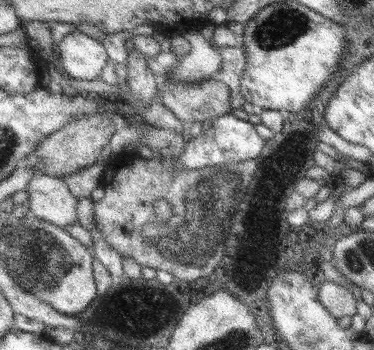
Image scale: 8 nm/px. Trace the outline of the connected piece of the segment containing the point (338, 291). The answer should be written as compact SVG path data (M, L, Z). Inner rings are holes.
M318 280L318 295L321 304L335 317L353 316L356 314L357 299L352 291L331 281Z

